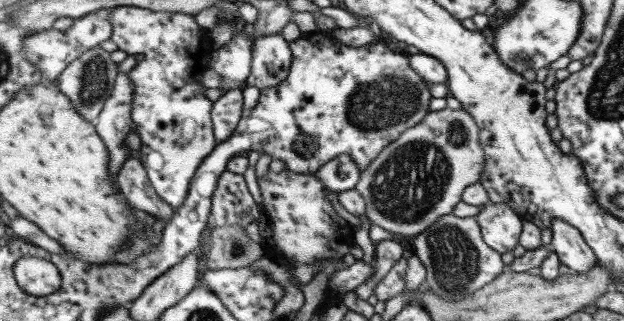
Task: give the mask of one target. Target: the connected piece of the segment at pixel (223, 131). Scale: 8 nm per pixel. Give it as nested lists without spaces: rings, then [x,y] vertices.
[[[241,88],[227,91],[215,103],[214,126],[220,143],[236,134],[245,118],[245,107],[245,91]]]

